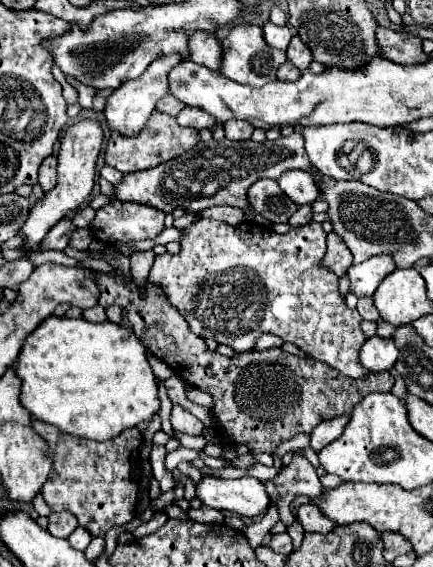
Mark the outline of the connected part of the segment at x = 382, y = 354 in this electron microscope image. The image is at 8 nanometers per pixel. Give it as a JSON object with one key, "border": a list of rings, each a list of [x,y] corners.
{"border":[[[380,336],[368,338],[360,350],[360,362],[372,372],[390,370],[398,360],[398,348],[394,340],[386,340]]]}

